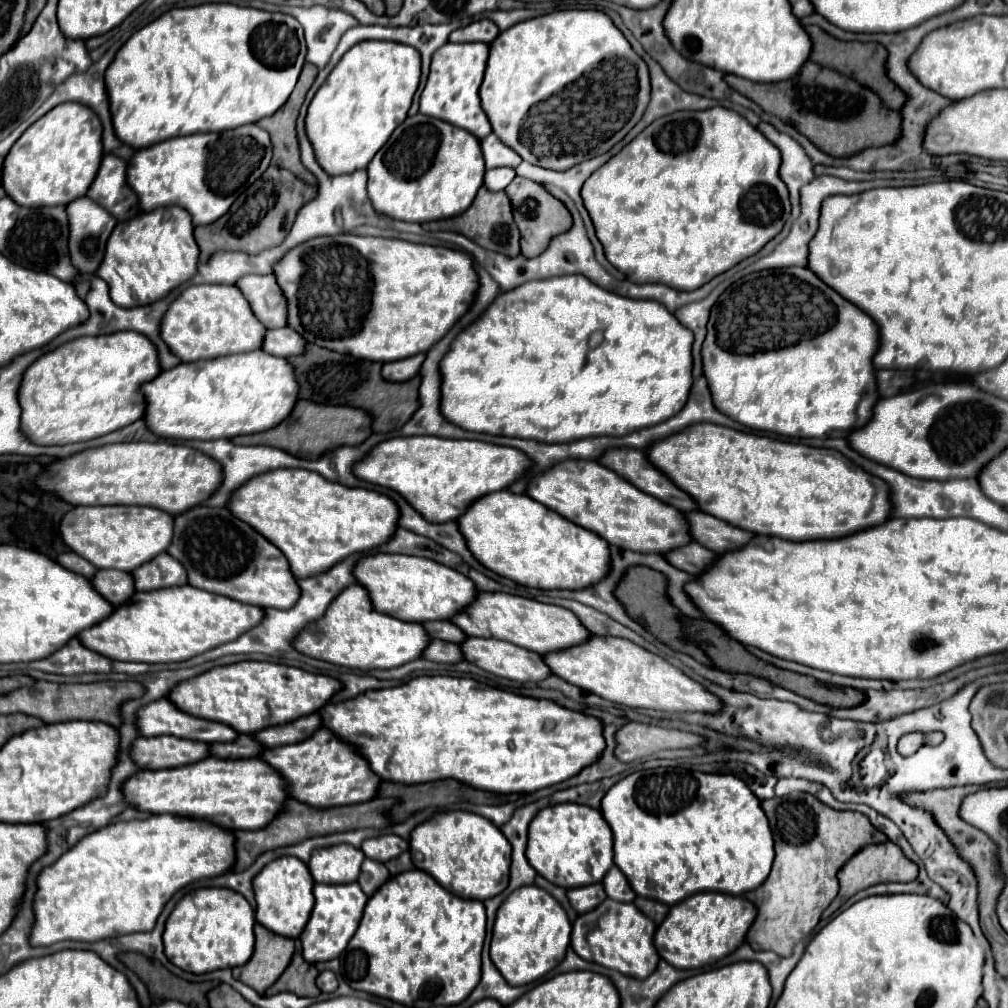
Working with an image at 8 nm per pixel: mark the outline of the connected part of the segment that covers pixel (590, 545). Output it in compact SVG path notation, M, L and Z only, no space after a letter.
M507 490L489 494L489 498L473 502L459 524L461 534L465 534L469 542L469 550L483 566L523 586L541 590L583 590L599 584L611 570L611 550L601 536L575 526L529 496L511 494Z

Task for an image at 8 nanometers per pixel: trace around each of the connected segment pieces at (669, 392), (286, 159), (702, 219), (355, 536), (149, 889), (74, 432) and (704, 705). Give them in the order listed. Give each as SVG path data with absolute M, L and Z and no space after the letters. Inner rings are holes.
M579 274L549 278L549 280L531 280L509 292L499 294L499 298L493 300L491 306L485 310L485 314L453 340L449 354L445 354L445 358L441 360L441 374L443 374L441 412L445 412L445 418L449 418L449 422L471 432L515 436L515 438L537 440L545 444L575 442L591 436L625 436L641 428L649 428L653 424L665 422L673 418L681 410L681 406L685 406L693 384L691 346L693 346L693 332L685 328L681 322L677 322L677 318L669 310L665 310L665 306L661 306L659 302L631 300L625 296L617 296ZM593 332L603 332L603 342L595 348L589 348L587 340Z
M307 62L307 64L303 66L301 78L299 78L299 82L297 82L293 94L291 94L289 100L285 102L285 106L281 106L281 110L277 110L277 114L273 114L273 116L263 118L263 120L257 122L261 128L265 128L265 130L271 134L271 142L273 142L273 166L285 168L285 170L293 172L297 178L305 180L305 184L311 184L311 186L317 186L317 178L315 178L315 176L303 166L303 162L301 162L299 142L297 142L297 134L295 134L295 132L297 132L297 130L295 130L295 120L297 120L297 116L299 116L299 108L301 108L301 104L303 104L303 100L305 100L305 94L309 92L309 88L311 88L313 82L315 82L315 76L317 76L317 66L313 66L313 64Z
M715 106L703 112L673 112L649 124L601 170L587 178L581 196L607 260L629 280L697 290L697 286L757 254L781 232L791 216L791 202L779 168L781 152L773 142L735 110Z
M301 468L273 470L249 480L229 502L229 510L261 532L289 558L295 578L331 570L351 554L363 554L387 544L397 532L397 504L375 490L333 484L321 474Z
M161 814L149 816L147 820L117 822L99 828L81 838L55 864L43 868L43 872L37 876L37 892L33 898L35 922L31 926L29 944L51 946L59 940L97 942L131 932L149 932L153 930L151 926L155 926L163 906L179 888L201 878L225 874L233 866L233 862L235 862L233 834L205 820L201 822Z
M117 332L107 336L83 336L59 346L53 352L35 360L23 376L19 402L21 402L21 430L33 444L63 446L87 442L109 432L121 430L145 414L147 402L143 386L161 374L157 350L149 338L135 332Z
M595 636L573 650L561 650L557 654L543 656L553 674L561 676L569 684L575 684L587 692L593 692L609 702L623 704L629 708L649 708L661 712L705 712L719 714L721 700L709 690L701 688L699 682L683 674L679 668L669 664L665 658L625 640Z

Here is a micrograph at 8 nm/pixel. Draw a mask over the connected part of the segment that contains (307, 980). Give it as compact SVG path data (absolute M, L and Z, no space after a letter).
M297 952L287 970L281 974L281 978L265 994L293 992L297 996L319 996L319 988L315 986L317 974L317 968L305 962L303 956Z

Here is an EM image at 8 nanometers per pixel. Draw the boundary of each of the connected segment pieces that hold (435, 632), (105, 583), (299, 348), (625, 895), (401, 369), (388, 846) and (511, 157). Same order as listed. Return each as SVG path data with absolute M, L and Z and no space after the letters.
M429 622L429 624L423 624L423 626L429 630L429 634L433 638L439 638L439 640L449 640L449 642L461 644L461 640L465 640L465 636L467 636L453 622Z
M101 570L99 574L93 576L91 582L95 590L99 590L101 596L105 596L111 604L125 604L135 594L135 584L131 574L121 570Z
M285 326L277 330L267 330L263 350L273 356L291 358L297 354L305 354L305 346L307 346L305 338L301 338L301 334L297 334L293 328Z
M613 866L607 872L607 876L603 878L603 886L605 886L605 892L607 892L607 896L611 900L617 900L617 902L633 902L633 898L635 898L635 892L631 890L625 874L617 866Z
M415 354L413 358L403 358L401 362L387 362L383 364L383 378L389 382L405 382L419 374L425 354Z
M385 834L385 836L379 836L379 838L369 838L361 846L363 854L367 858L377 860L377 862L387 862L391 858L397 858L407 848L409 848L407 840L403 840L401 836L395 836L395 834Z
M489 134L487 138L481 140L481 150L485 156L487 168L499 168L499 166L517 168L523 162L523 158L513 148L505 146L495 134Z

